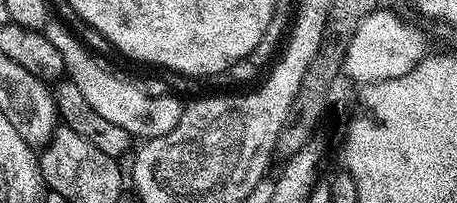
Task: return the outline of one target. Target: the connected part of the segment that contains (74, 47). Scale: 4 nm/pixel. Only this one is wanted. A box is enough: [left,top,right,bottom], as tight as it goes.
[43,20,184,139]

